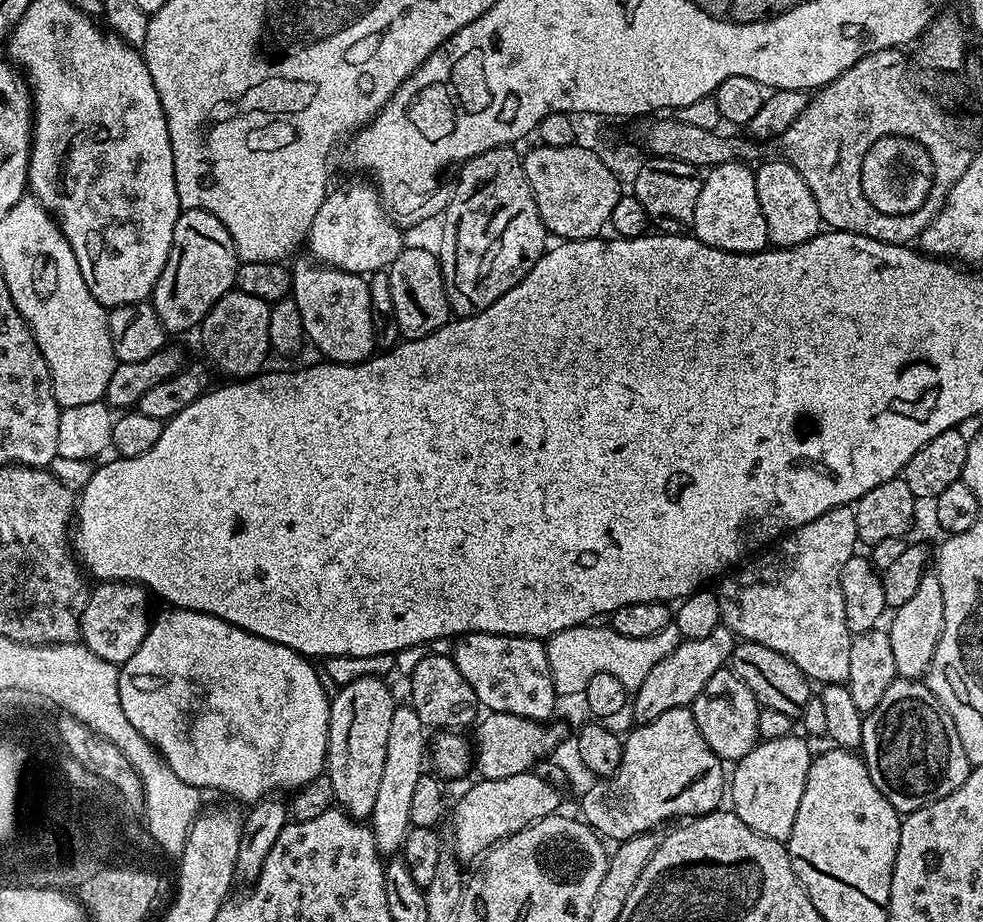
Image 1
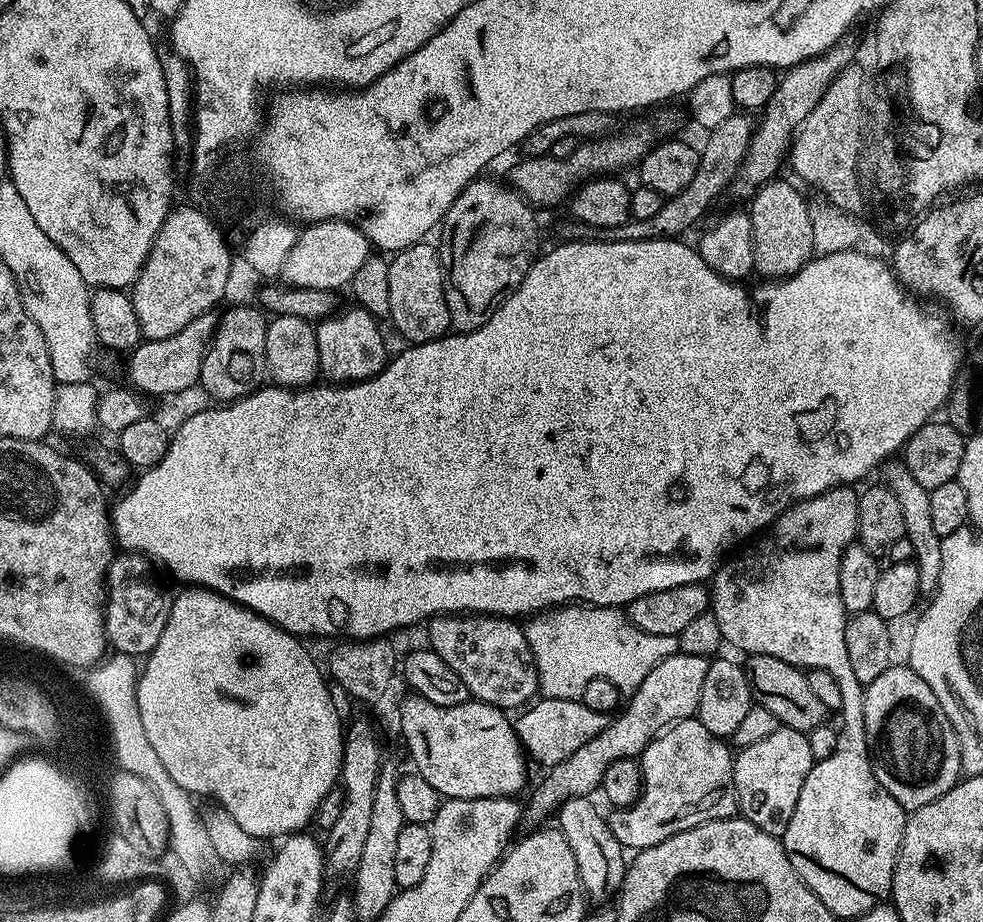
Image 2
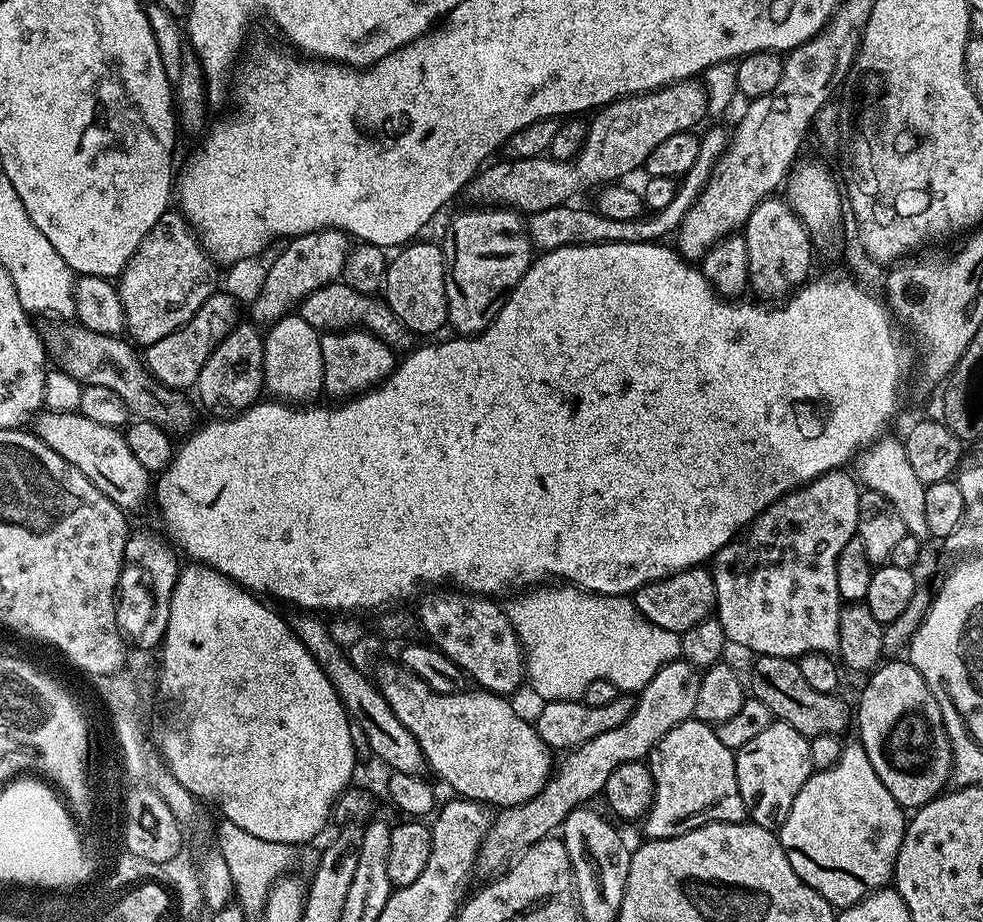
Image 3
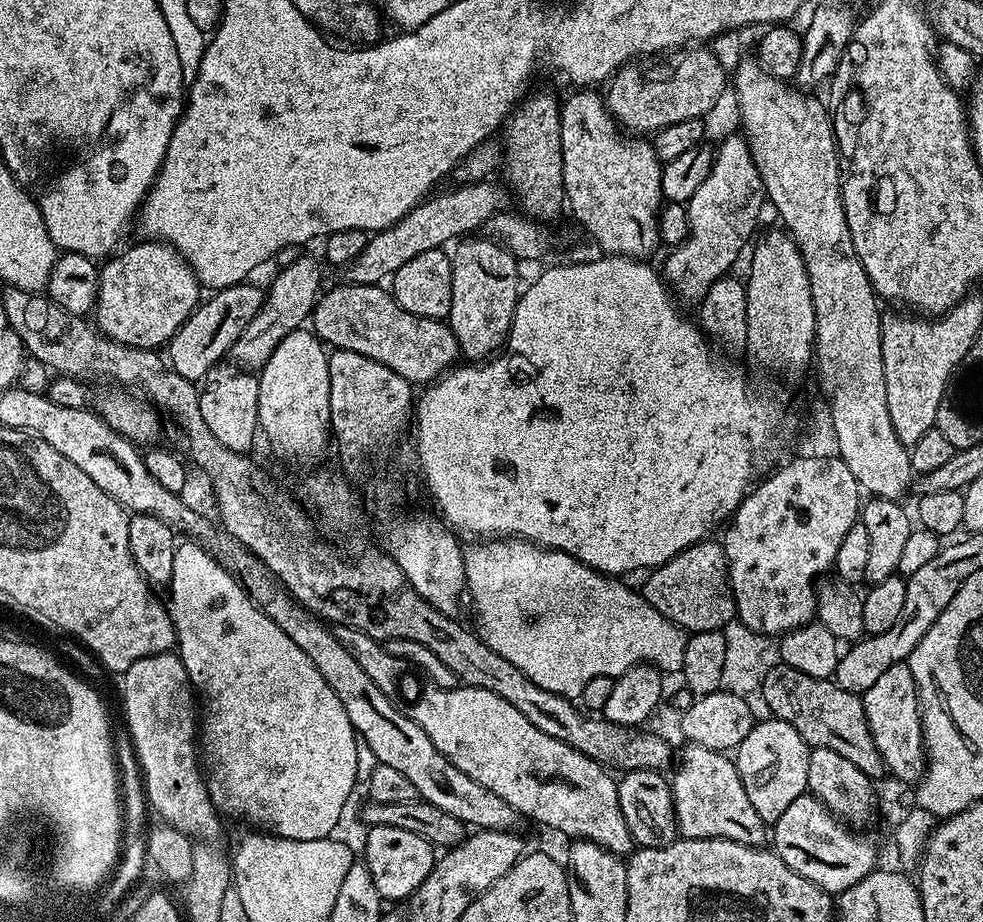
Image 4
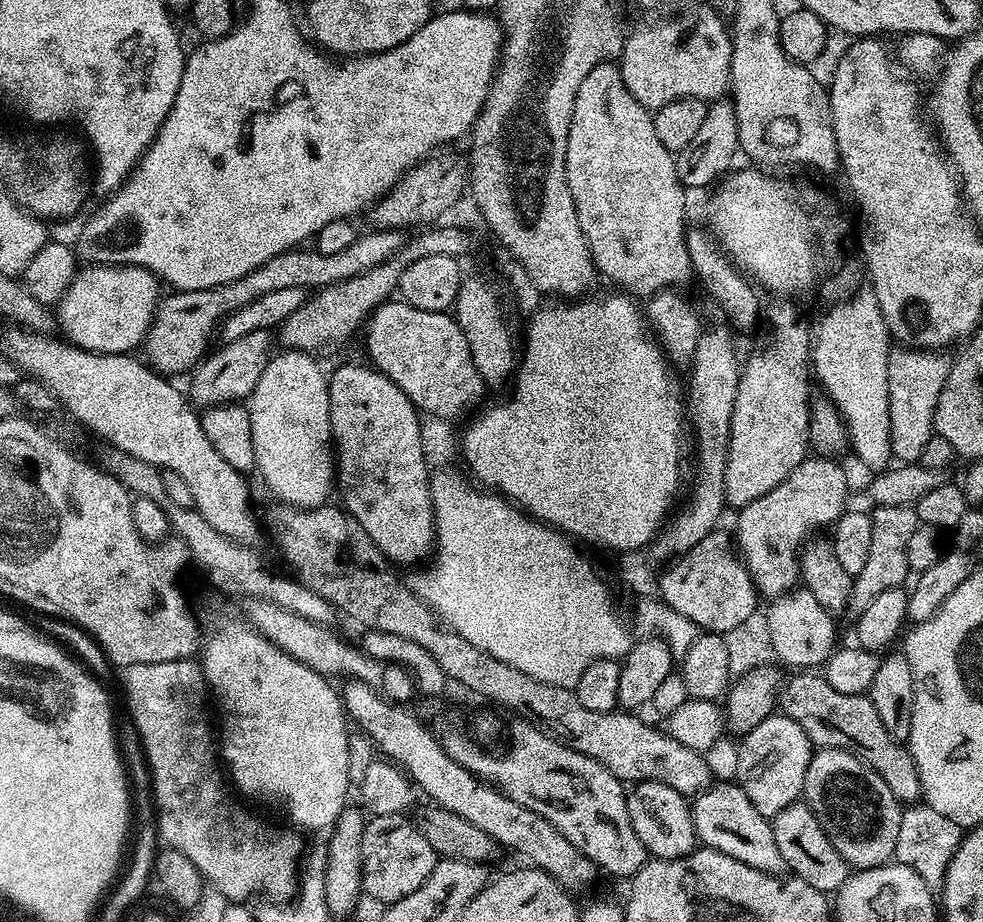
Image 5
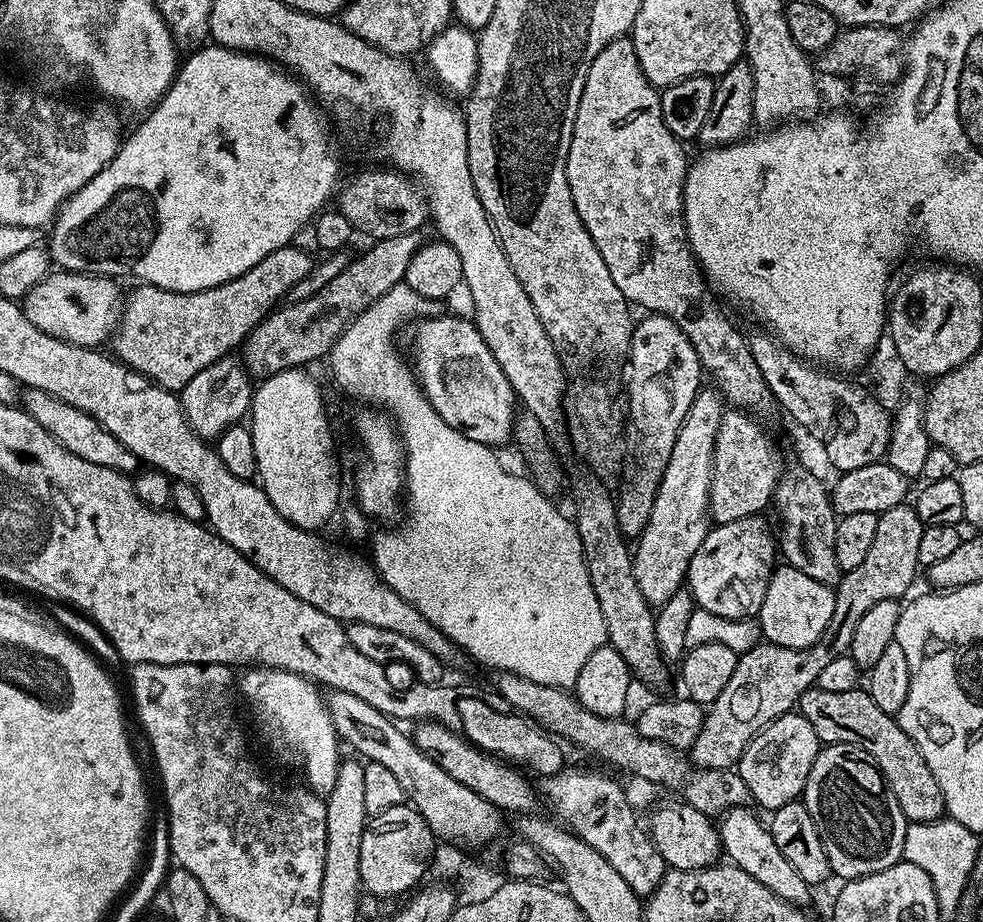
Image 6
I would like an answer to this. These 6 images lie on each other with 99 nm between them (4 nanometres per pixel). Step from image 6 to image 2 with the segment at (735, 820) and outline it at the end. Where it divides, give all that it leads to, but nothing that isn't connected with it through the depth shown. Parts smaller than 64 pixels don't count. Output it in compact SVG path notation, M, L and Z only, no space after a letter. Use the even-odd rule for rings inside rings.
M689 718L686 720L677 720L675 724L664 729L656 739L649 742L644 747L643 752L638 757L640 765L641 785L638 795L627 806L616 806L611 809L612 813L607 813L607 824L614 834L614 838L618 838L618 842L626 850L639 850L642 848L649 848L650 846L658 846L658 842L666 842L666 838L670 838L679 832L690 830L699 824L705 824L708 820L726 820L737 815L738 809L736 806L736 791L734 790L734 778L732 777L732 762L734 759L734 752L731 748L728 749L721 737L715 736L702 724L697 718Z

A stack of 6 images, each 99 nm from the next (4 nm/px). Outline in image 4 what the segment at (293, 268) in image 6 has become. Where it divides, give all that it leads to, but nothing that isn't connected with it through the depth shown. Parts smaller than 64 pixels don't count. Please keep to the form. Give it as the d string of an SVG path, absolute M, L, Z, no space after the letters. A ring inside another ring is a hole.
M494 180L457 185L453 189L425 199L394 226L369 235L366 250L362 250L362 254L358 254L358 258L351 260L343 269L343 279L349 284L383 285L392 274L397 272L398 267L410 262L415 255L445 247L446 242L465 237L473 233L470 231L474 229L477 231L483 227L486 218L492 217L494 213L501 212L507 207L507 189L501 183L500 185L494 183Z

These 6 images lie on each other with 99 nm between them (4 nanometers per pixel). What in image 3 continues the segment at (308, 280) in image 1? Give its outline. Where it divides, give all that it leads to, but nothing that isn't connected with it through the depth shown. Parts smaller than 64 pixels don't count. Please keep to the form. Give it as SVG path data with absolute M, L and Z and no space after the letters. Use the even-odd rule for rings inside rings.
M365 330L325 331L320 337L322 346L323 391L332 396L356 398L384 384L398 363L388 344Z

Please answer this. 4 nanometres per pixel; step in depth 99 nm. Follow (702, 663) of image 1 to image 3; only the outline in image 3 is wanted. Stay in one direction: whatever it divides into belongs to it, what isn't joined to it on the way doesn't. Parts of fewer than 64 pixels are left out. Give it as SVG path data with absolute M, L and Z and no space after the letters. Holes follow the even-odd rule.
M671 660L639 690L632 714L622 726L614 726L614 730L606 730L606 734L598 734L598 738L590 738L590 742L571 749L561 764L559 761L558 771L549 779L548 785L533 800L515 804L513 808L500 808L496 821L493 824L491 821L480 843L478 866L480 862L481 870L495 873L505 862L534 846L534 842L549 839L555 833L552 831L555 828L557 831L575 808L587 805L591 801L588 799L603 793L610 774L614 774L618 766L643 761L669 730L684 720L693 719L701 677L687 660Z

